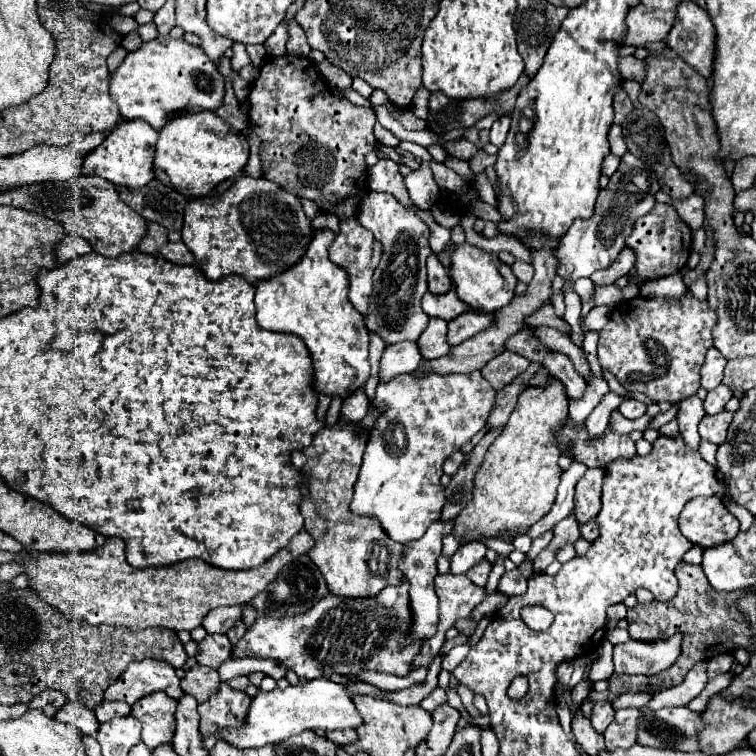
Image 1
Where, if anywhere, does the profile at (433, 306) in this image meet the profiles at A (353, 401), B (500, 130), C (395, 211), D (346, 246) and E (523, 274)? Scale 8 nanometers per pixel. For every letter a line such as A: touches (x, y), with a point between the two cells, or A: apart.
A: apart
B: apart
C: touches (421, 306)
D: apart
E: apart

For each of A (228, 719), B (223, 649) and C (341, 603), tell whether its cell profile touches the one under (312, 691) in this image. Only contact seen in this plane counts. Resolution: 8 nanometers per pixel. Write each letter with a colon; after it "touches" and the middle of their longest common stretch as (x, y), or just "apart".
A: touches (245, 720)
B: apart
C: touches (317, 677)

